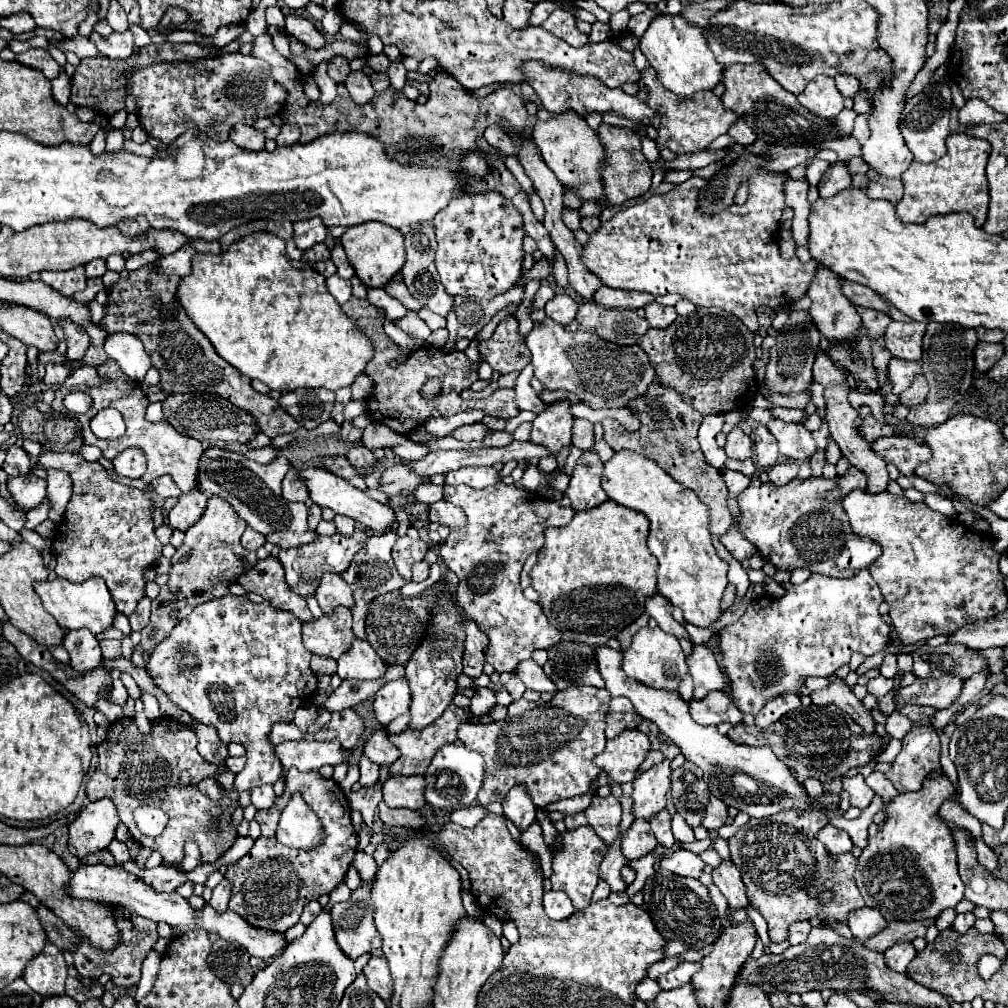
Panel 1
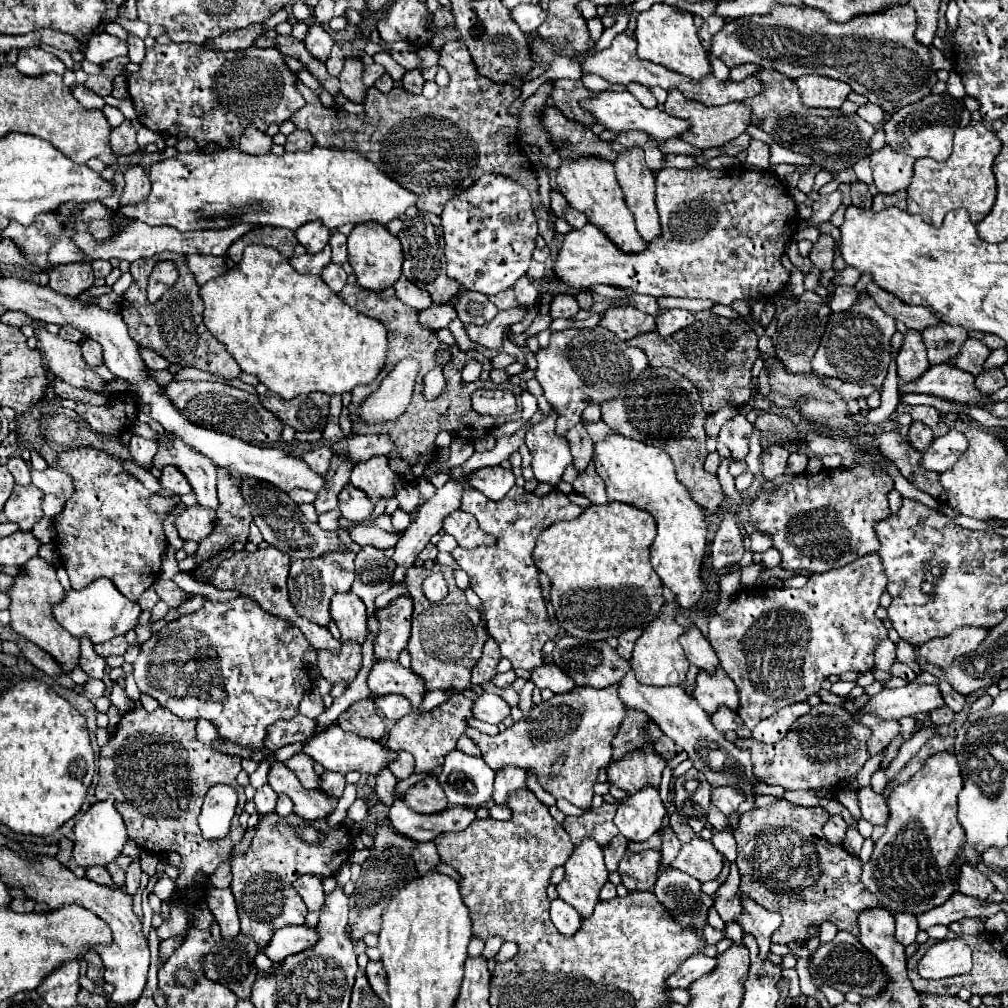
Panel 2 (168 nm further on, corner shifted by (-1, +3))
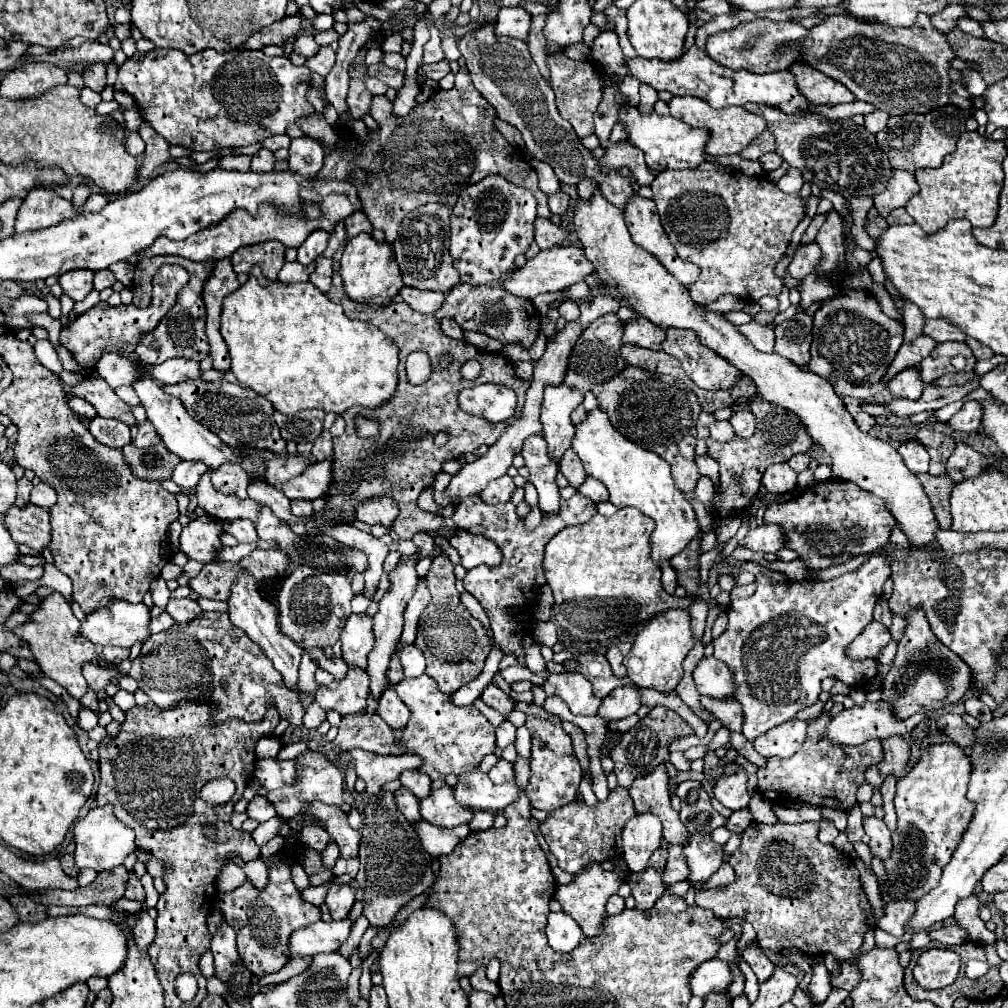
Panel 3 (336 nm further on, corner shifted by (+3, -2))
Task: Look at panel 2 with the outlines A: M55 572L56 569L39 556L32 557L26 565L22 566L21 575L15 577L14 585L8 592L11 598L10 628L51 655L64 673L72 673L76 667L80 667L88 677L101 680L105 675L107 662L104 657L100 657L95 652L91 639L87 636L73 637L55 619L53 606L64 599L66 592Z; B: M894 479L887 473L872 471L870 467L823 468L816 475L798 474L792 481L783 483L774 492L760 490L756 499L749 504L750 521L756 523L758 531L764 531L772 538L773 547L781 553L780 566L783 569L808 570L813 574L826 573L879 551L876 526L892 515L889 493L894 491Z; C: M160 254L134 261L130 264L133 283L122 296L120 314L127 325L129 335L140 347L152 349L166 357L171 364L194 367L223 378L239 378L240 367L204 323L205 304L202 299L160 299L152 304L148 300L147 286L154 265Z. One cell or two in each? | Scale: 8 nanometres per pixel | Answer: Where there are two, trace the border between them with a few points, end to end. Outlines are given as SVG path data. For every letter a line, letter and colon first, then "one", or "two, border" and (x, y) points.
A: two, border (79, 638), (79, 652), (80, 666)
B: one
C: one

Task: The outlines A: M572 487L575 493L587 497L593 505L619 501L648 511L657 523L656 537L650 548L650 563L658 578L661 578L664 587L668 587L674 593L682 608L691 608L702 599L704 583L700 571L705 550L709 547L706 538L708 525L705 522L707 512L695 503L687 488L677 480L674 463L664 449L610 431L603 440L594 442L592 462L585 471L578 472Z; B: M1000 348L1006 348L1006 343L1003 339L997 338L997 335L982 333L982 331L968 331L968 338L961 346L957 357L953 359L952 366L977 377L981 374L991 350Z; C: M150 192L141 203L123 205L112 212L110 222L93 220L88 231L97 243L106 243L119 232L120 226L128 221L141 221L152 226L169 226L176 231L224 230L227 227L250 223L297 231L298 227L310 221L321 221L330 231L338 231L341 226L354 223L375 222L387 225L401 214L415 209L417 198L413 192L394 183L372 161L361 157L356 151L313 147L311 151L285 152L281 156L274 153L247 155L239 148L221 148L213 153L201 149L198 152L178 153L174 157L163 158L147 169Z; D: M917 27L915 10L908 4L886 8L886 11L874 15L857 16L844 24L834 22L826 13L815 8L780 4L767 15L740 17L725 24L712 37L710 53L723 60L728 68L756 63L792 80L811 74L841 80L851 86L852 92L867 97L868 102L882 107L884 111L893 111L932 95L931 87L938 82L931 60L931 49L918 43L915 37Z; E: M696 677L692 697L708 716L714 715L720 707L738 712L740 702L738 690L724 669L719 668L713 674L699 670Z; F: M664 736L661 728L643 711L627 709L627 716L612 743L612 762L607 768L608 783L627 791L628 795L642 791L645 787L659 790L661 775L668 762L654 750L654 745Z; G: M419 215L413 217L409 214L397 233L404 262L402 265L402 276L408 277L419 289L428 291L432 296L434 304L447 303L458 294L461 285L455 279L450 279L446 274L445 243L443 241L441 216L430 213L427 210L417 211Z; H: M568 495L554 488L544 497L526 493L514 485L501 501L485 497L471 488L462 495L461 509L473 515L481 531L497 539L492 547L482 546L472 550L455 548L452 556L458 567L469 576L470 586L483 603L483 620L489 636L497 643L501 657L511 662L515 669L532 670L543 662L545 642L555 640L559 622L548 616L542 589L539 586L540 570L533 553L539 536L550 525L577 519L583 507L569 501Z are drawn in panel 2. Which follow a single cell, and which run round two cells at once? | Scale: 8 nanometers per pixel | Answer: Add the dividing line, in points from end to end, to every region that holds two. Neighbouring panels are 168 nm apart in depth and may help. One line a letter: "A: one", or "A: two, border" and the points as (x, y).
A: two, border (593, 462), (598, 477), (604, 483), (608, 500)
B: two, border (968, 338), (977, 338), (990, 350)
C: one
D: one
E: one
F: two, border (653, 750), (648, 747), (635, 749), (612, 762)
G: one
H: one

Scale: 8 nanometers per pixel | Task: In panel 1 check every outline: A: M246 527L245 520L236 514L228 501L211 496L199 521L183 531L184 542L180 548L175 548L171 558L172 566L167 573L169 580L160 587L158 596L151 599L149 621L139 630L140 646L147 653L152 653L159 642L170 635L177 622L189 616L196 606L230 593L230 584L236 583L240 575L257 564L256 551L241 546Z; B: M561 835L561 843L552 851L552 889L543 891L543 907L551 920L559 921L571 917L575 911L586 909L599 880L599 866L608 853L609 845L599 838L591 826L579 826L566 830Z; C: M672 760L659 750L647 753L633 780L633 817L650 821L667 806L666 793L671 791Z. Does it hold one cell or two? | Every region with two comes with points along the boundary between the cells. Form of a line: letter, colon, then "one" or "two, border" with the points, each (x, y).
A: one
B: two, border (552, 889), (561, 889), (569, 897), (575, 910)
C: two, border (666, 757), (650, 767), (635, 778)

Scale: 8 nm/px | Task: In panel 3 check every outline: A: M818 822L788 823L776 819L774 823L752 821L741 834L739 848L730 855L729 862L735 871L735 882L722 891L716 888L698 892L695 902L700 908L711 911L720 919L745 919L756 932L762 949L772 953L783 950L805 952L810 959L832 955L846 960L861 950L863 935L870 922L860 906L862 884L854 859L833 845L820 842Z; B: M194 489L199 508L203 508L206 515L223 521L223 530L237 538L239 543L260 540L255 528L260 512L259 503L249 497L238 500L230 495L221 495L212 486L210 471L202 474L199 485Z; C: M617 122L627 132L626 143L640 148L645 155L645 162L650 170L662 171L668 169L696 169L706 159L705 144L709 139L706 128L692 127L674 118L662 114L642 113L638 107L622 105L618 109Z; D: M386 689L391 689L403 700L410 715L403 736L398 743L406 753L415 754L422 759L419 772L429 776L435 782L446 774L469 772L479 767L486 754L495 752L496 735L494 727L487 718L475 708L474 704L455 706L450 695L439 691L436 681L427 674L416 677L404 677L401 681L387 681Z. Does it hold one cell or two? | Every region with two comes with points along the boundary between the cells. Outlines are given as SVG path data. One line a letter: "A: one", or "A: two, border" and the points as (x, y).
A: one
B: two, border (224, 522), (237, 518), (247, 518), (254, 523)
C: one
D: one

